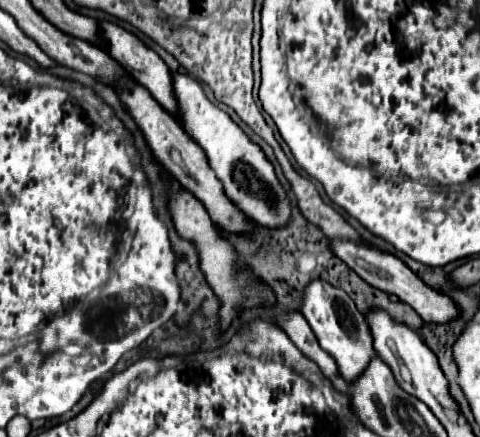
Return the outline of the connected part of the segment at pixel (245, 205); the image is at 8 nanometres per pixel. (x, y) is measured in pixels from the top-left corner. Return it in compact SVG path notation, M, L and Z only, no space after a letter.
M174 74L174 96L180 106L182 128L204 148L212 170L224 184L226 196L252 220L264 224L266 228L282 228L292 218L292 204L274 174L274 166L264 156L262 148L254 144L244 130L218 106L214 106L200 82L188 74Z

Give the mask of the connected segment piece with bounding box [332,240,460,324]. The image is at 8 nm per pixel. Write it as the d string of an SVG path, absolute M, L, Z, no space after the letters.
M334 240L332 250L334 250L334 254L338 258L342 258L370 286L374 286L374 288L378 288L382 292L388 292L388 294L396 294L402 302L410 304L424 322L444 324L446 320L456 320L460 316L460 308L456 306L456 302L450 296L444 296L444 292L436 292L434 288L428 288L428 284L424 284L396 256L392 256L388 252L382 252L378 248L366 248L364 244L356 244L356 242L350 242L350 240Z

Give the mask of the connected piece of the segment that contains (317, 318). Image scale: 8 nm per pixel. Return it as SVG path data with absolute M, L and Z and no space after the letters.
M314 280L304 292L302 314L316 334L320 346L336 360L336 366L340 368L340 374L344 374L344 380L356 380L356 376L360 376L360 372L368 368L368 360L376 356L376 350L372 346L372 332L366 316L358 312L352 298L348 298L340 288L326 284L324 280Z

